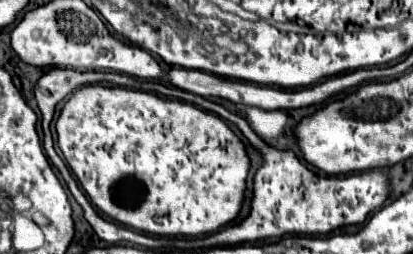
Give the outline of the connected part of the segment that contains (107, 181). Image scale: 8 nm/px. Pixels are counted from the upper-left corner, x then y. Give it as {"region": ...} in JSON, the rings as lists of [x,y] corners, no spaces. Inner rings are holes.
{"region":[[[93,83],[69,97],[55,129],[59,149],[91,203],[133,231],[159,237],[203,237],[223,229],[241,213],[251,159],[245,143],[209,111],[147,91]]]}

